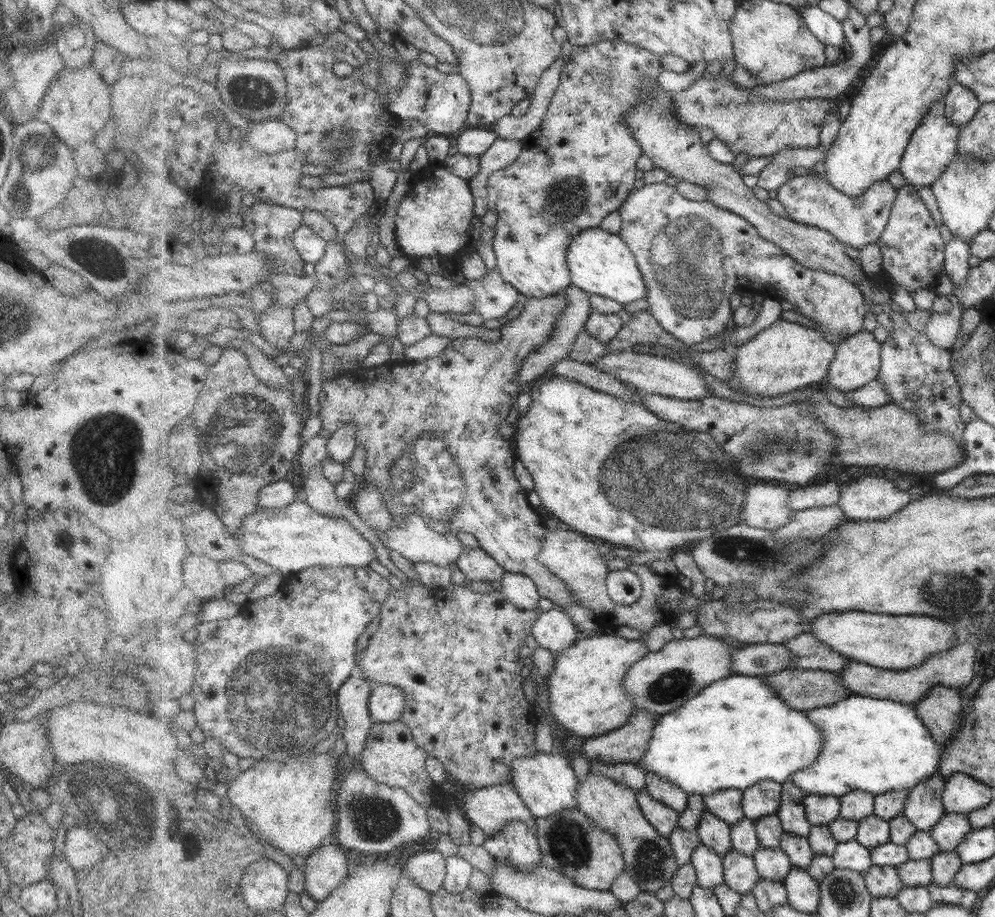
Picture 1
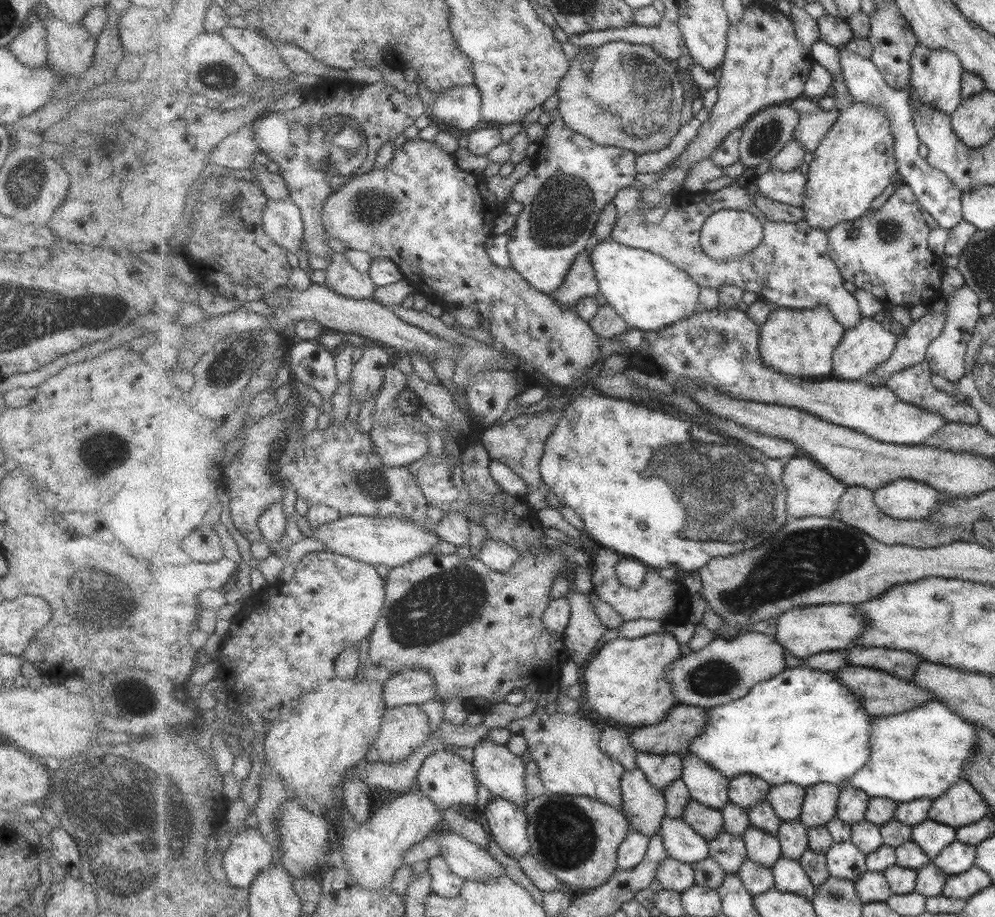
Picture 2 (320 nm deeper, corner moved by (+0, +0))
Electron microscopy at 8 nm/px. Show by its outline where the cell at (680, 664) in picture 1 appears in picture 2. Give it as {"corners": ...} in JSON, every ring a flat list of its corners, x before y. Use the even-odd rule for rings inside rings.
{"corners":[[746,632,732,639,714,638,702,649,673,663,665,676,673,682,673,692,680,705,693,704,709,710,744,698,755,685,771,680,787,669,785,650,775,636]]}

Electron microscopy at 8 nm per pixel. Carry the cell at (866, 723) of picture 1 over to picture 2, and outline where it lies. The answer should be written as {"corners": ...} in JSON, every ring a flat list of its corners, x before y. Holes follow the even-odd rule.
{"corners":[[933,700,913,711,875,718,871,727,872,759,844,785,861,788,872,798,889,798,899,804,941,799,965,775,962,770,974,756,975,730,949,705]]}

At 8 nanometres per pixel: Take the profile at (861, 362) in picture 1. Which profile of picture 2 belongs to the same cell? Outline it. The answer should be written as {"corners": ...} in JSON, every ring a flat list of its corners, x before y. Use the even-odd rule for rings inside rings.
{"corners":[[872,318,862,319,859,326,847,330,840,347,835,351,832,374,838,376,838,379,864,380,873,369,887,362,897,348,899,340,893,331,887,330,881,322,875,322]]}

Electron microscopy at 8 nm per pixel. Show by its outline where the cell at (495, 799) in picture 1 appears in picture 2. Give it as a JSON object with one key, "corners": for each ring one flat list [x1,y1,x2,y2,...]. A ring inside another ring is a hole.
{"corners":[[439,750,424,760,418,774,416,788,430,796,443,812,453,806,453,804,475,804,477,802,477,781,478,772,473,763,466,762,449,750]]}

